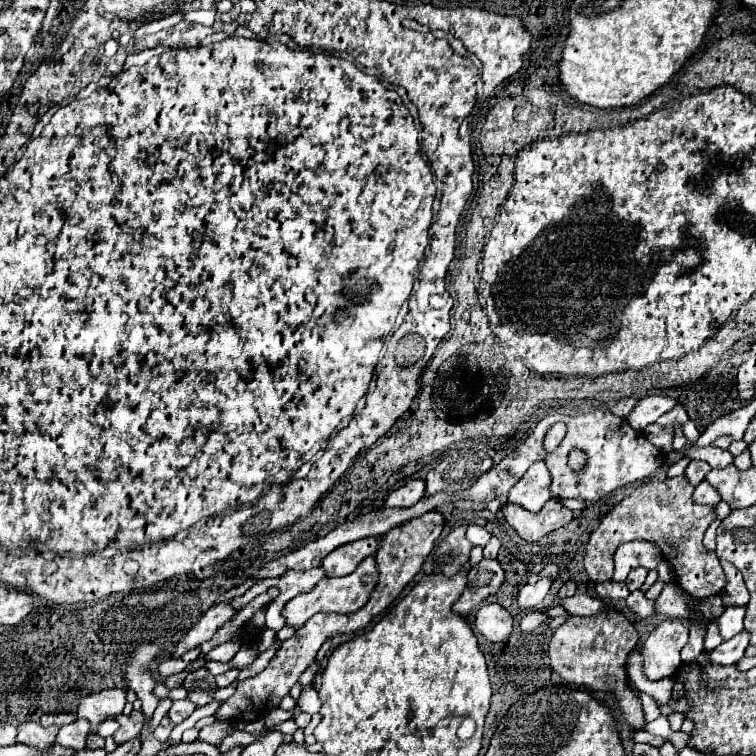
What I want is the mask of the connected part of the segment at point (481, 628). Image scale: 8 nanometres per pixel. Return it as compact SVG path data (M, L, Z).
M486 604L476 614L476 630L488 642L502 642L512 634L514 616L500 604Z

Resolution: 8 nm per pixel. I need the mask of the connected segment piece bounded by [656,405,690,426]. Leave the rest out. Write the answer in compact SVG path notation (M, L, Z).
M678 405L675 408L673 408L670 412L667 412L666 414L662 415L656 423L661 426L666 426L672 424L683 424L688 422L689 416L684 408L683 405Z

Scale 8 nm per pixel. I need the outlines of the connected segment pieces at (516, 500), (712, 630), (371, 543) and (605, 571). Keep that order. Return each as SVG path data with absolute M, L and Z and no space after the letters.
M534 462L530 470L520 478L518 484L512 486L508 492L508 502L510 504L520 504L530 512L538 512L552 496L548 490L550 484L550 474L544 462Z
M712 620L712 622L708 624L708 632L706 632L706 638L704 638L704 648L706 648L706 652L714 650L720 642L722 642L722 638L720 638L718 626L716 626L716 622Z
M362 538L358 542L350 542L328 554L322 562L322 568L326 570L328 578L346 576L358 566L358 562L362 562L368 556L374 556L378 552L378 546L380 538Z
M666 478L666 480L650 480L644 486L636 488L630 496L626 496L620 504L616 504L600 522L600 526L590 534L584 554L584 568L592 582L606 582L612 578L614 562L612 556L616 548L624 542L632 540L646 540L654 542L660 548L680 546L680 550L662 550L664 558L674 566L676 584L692 598L692 600L706 600L716 596L724 588L724 570L718 562L716 554L710 554L702 546L702 534L716 518L714 508L696 504L692 500L694 486L684 478Z

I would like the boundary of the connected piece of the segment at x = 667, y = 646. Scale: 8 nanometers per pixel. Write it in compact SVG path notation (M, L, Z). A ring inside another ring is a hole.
M664 620L658 628L650 632L642 644L644 654L644 674L648 680L660 680L672 676L682 660L680 650L688 640L688 626L680 620Z

